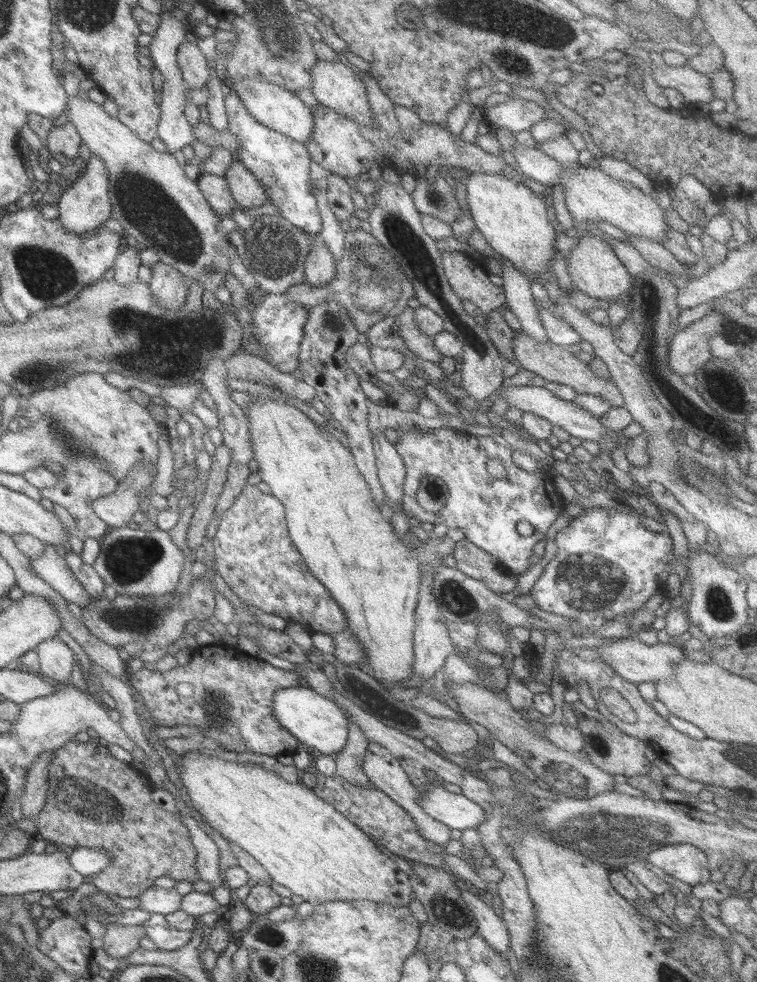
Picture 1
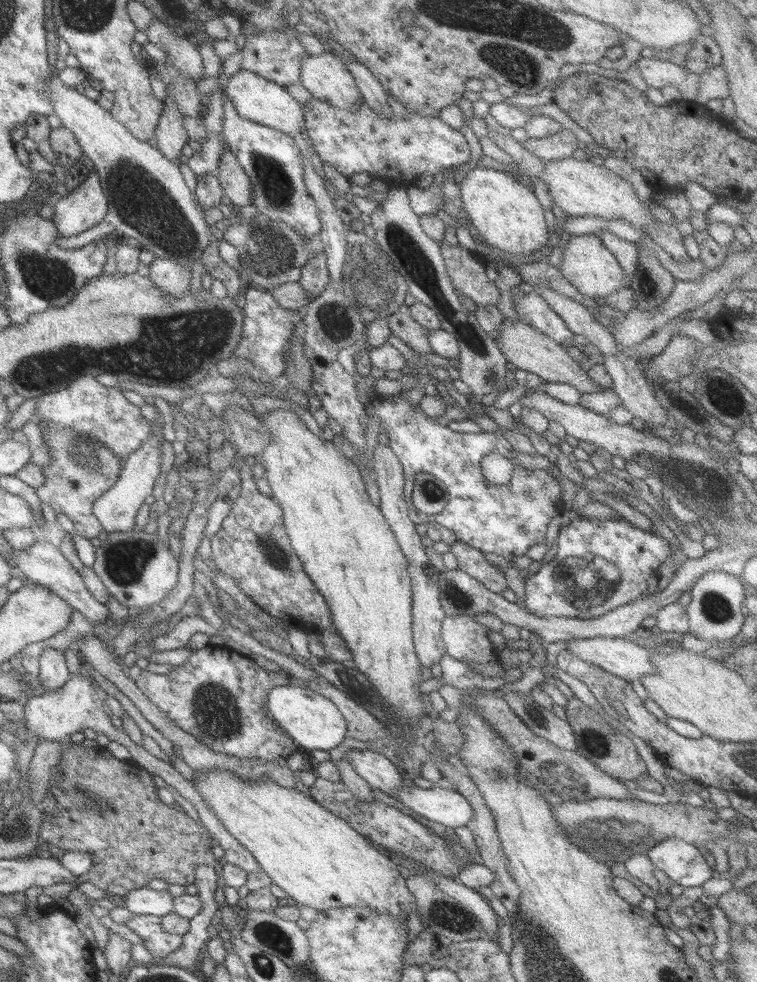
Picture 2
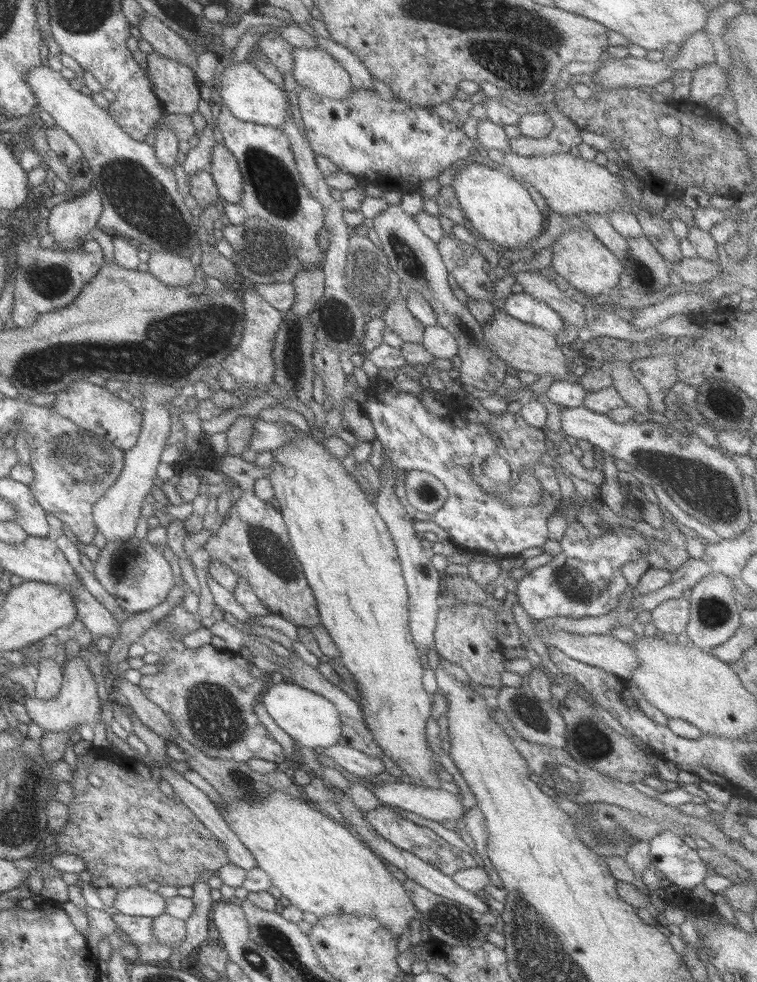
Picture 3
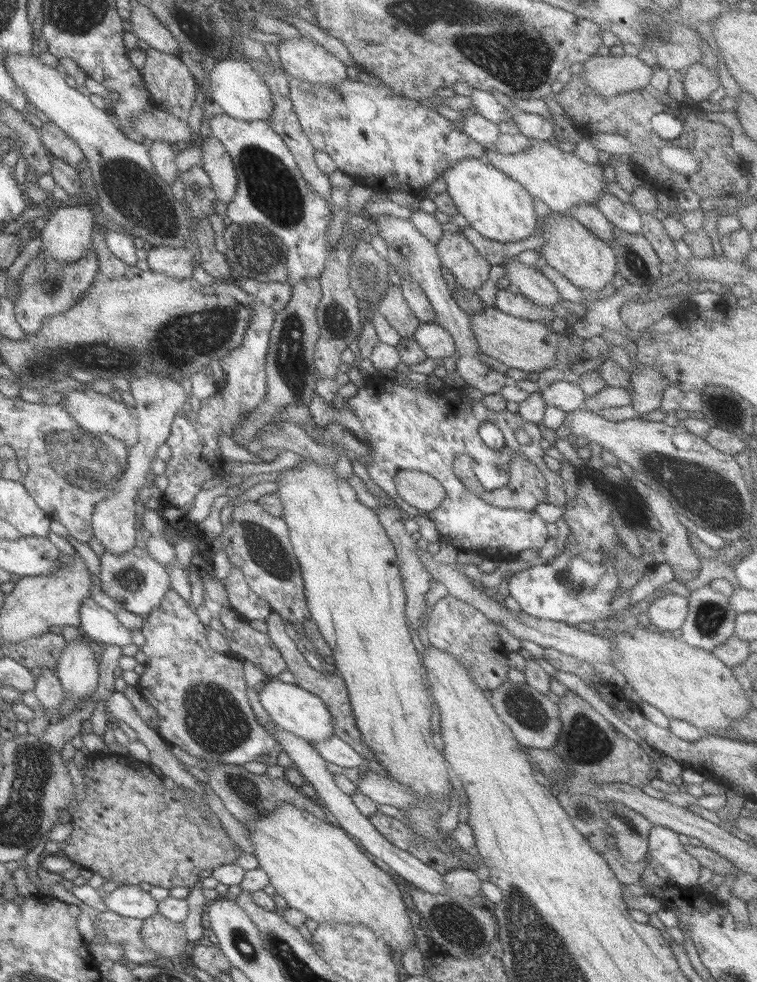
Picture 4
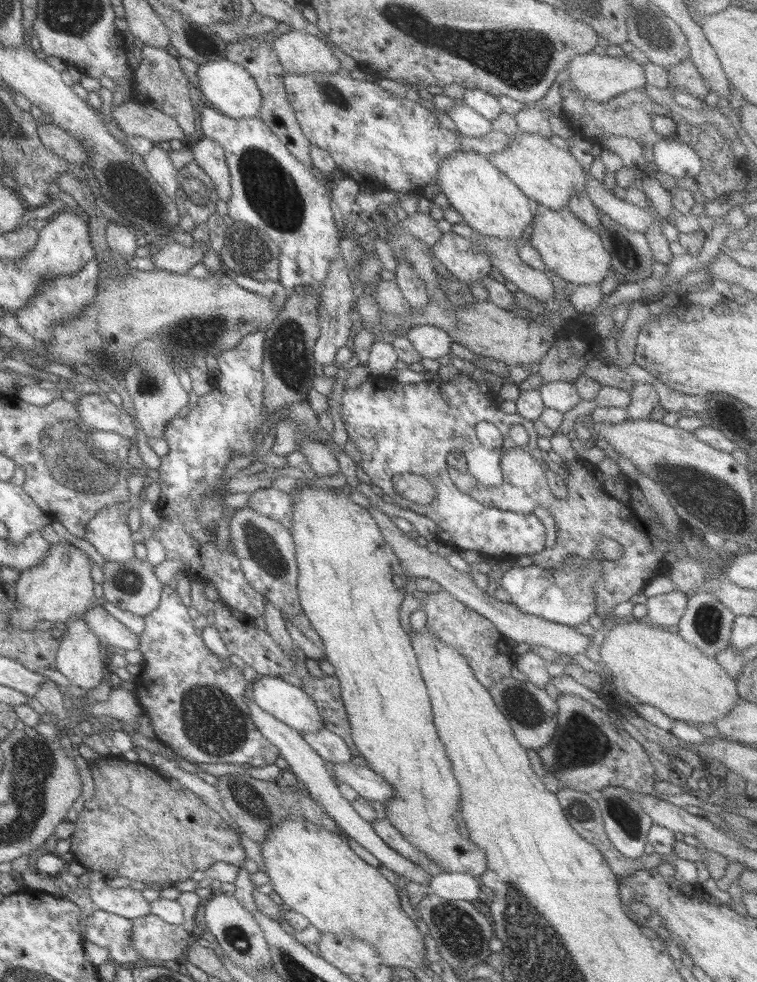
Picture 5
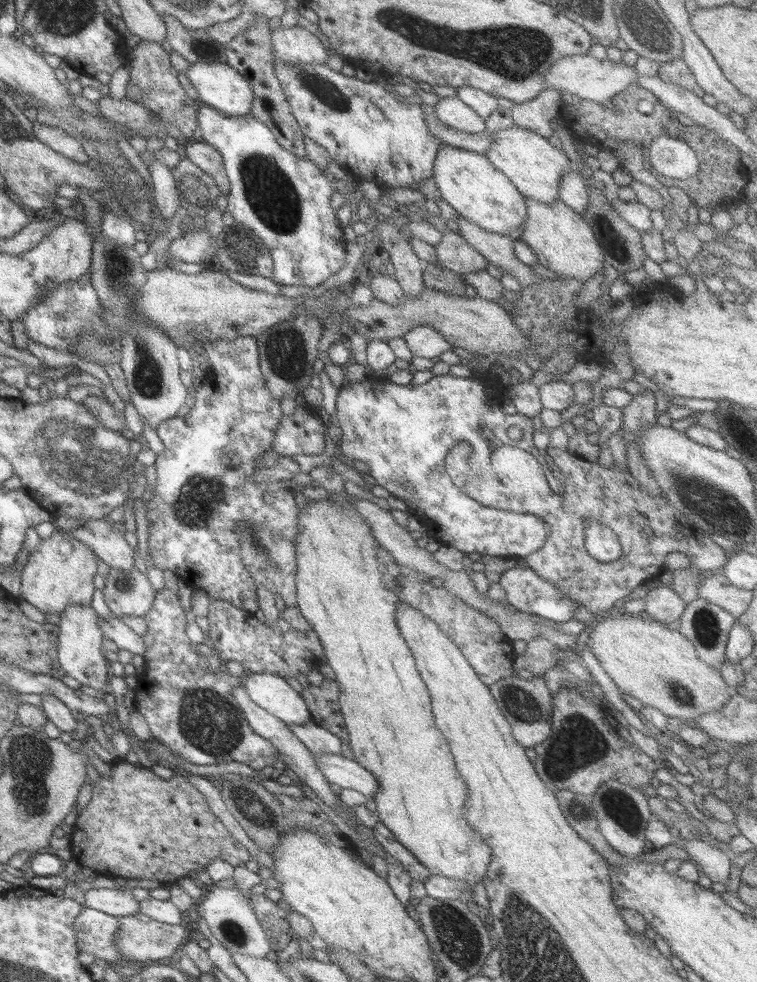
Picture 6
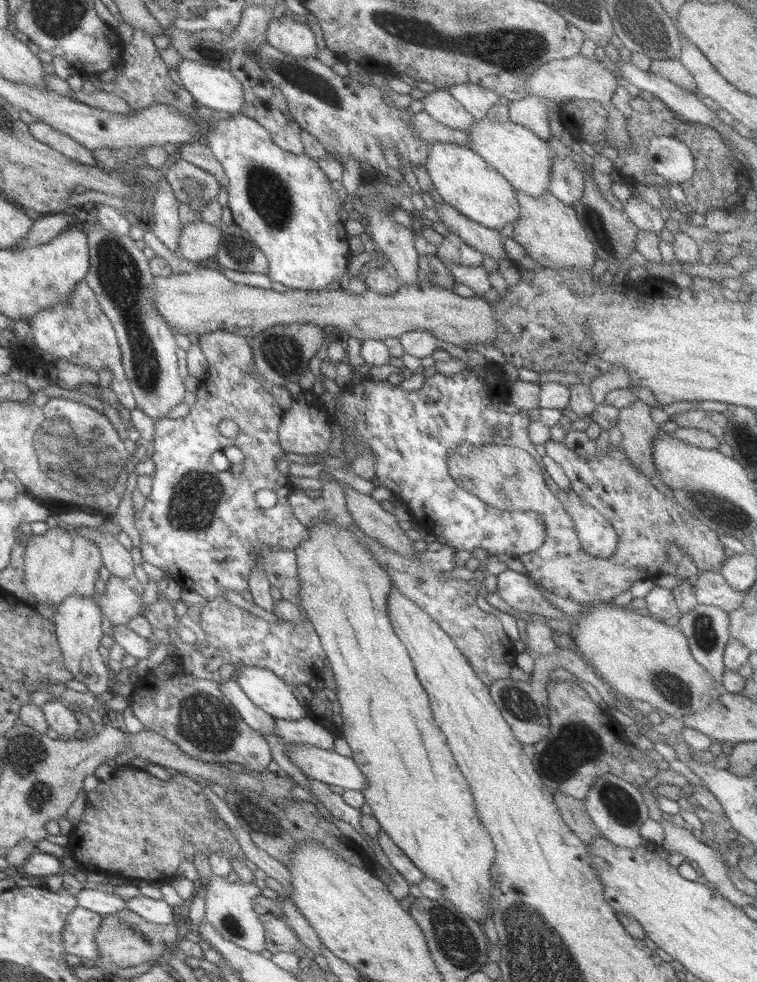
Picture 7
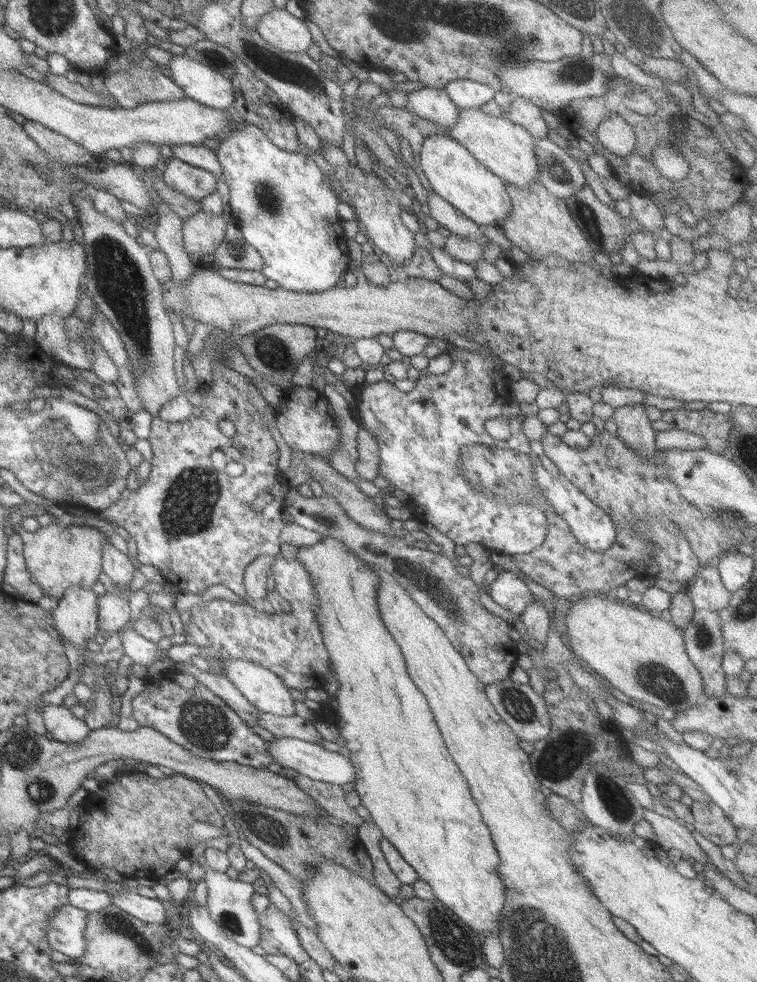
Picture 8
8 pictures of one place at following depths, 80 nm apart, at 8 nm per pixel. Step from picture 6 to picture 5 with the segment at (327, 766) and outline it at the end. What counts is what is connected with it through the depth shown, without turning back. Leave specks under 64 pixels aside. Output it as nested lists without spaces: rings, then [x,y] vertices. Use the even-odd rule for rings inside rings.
[[[351,762],[345,764],[331,763],[334,765],[335,783],[337,785],[347,784],[357,796],[370,802],[379,802],[379,804],[394,796],[393,788],[369,767],[354,765]]]

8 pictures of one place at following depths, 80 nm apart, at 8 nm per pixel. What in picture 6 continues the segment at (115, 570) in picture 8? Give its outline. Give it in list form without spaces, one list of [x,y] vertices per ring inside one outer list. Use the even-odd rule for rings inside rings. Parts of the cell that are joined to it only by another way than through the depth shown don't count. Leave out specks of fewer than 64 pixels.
[[[90,519],[82,526],[67,533],[79,543],[89,548],[98,560],[119,572],[131,570],[134,566],[134,549],[127,544],[123,532],[113,522]]]

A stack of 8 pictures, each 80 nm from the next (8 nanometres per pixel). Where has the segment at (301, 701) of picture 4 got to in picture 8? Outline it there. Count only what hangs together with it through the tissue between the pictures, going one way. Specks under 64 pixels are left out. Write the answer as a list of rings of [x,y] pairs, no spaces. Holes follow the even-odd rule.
[[[220,660],[213,671],[227,677],[229,682],[258,712],[273,716],[294,714],[293,699],[287,687],[265,667],[245,660]]]

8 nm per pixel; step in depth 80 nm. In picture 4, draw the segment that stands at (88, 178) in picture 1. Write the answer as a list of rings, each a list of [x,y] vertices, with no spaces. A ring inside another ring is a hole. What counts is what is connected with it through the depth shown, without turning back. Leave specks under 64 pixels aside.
[[[53,204],[52,209],[47,213],[45,226],[42,226],[41,233],[37,234],[41,241],[39,253],[60,263],[72,263],[84,257],[91,247],[91,234],[98,222],[93,209],[93,205],[88,204],[80,206]]]

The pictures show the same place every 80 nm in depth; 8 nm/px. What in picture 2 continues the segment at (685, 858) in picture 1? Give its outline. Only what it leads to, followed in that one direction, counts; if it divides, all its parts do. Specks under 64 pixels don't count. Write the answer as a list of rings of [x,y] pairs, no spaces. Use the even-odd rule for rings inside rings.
[[[664,838],[645,854],[655,869],[664,872],[663,876],[667,884],[675,891],[684,886],[699,886],[711,878],[712,869],[705,863],[703,855],[693,845],[678,838]]]

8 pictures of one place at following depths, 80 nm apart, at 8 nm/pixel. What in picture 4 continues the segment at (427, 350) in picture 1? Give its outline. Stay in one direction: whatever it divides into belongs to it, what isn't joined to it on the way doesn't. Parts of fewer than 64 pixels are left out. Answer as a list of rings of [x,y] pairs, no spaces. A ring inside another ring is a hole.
[[[391,284],[377,304],[378,314],[400,335],[400,338],[412,338],[420,322],[413,316],[403,300],[399,286]]]

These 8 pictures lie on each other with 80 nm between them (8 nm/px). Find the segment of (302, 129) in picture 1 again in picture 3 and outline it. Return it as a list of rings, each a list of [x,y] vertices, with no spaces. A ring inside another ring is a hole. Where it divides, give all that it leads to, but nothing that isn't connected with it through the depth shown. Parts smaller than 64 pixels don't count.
[[[223,60],[223,67],[218,92],[227,112],[243,122],[280,128],[288,116],[287,107],[290,103],[287,94],[283,94],[273,82],[266,80],[252,64],[245,61],[240,64],[226,64]]]

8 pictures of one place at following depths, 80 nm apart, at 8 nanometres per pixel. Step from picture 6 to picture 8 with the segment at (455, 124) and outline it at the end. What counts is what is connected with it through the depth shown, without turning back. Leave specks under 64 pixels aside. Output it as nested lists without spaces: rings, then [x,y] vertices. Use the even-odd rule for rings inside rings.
[[[423,87],[406,94],[405,110],[440,127],[456,123],[458,112],[443,89]]]

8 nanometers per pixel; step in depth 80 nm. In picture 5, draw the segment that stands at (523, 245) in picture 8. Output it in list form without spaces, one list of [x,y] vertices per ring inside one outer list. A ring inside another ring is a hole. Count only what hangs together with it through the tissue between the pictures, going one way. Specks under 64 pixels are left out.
[[[538,205],[535,215],[532,215],[528,242],[537,250],[547,269],[564,280],[569,287],[600,284],[607,274],[613,272],[609,253],[601,244],[597,232],[581,222],[567,208],[549,210]]]

